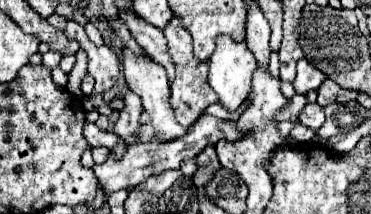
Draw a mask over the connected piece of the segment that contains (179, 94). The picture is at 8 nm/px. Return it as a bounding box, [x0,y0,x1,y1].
[164,19,216,127]

